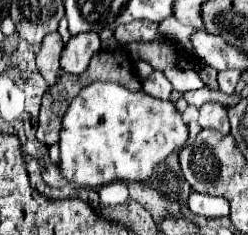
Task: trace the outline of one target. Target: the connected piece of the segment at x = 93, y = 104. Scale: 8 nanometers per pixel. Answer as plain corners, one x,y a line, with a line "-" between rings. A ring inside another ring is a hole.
92,83
84,87
70,103
62,117
60,129
60,173
66,181
80,187
102,187
114,181
146,181
170,153
184,149
188,143
188,125
170,101
154,99
144,91
128,91
118,83

